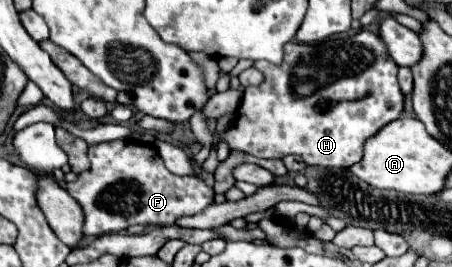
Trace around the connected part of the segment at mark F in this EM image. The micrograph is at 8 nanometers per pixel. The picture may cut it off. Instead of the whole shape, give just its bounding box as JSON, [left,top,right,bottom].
[65,140,213,236]

